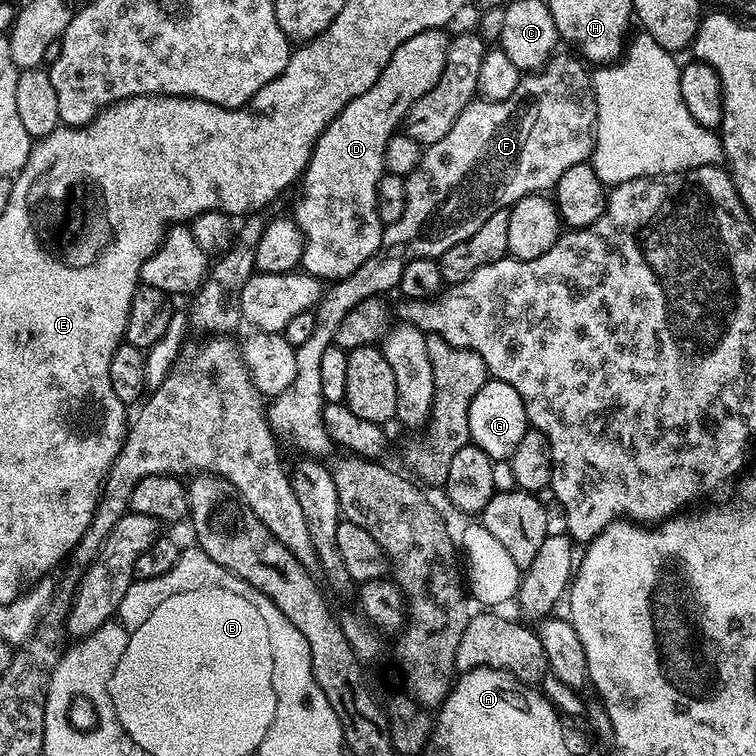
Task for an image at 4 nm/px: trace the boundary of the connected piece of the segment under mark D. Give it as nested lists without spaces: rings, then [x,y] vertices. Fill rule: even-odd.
[[[431,28],[422,34],[414,34],[414,38],[406,38],[406,42],[402,42],[402,46],[394,50],[390,62],[386,62],[374,86],[370,86],[366,94],[358,94],[358,98],[348,103],[316,139],[316,145],[312,147],[312,157],[308,159],[308,167],[302,177],[304,193],[296,204],[294,219],[304,235],[303,271],[317,280],[335,282],[346,278],[354,274],[354,270],[358,270],[358,266],[362,266],[366,258],[370,258],[380,249],[386,226],[380,221],[376,209],[376,184],[386,172],[384,147],[392,136],[397,135],[410,106],[414,106],[414,102],[418,102],[422,94],[430,91],[438,78],[442,78],[450,43],[449,33],[446,33],[447,31]]]

